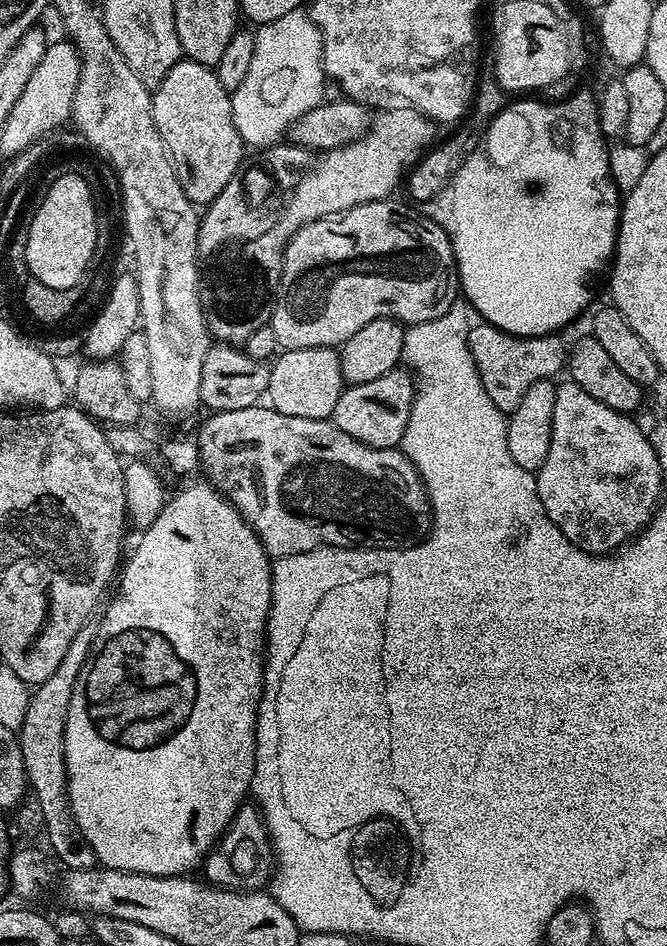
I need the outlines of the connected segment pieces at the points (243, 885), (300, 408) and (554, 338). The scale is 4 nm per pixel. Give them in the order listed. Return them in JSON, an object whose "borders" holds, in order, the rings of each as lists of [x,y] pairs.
{"borders":[[[[245,803],[236,811],[236,816],[228,824],[228,829],[216,842],[215,848],[204,858],[203,879],[221,888],[237,890],[260,890],[269,883],[274,871],[272,841],[268,839],[268,828],[264,824],[255,803]]],[[[290,348],[271,361],[266,400],[270,407],[287,416],[327,420],[345,387],[336,348]]],[[[473,323],[468,330],[470,354],[490,402],[494,402],[500,412],[510,414],[534,382],[552,380],[555,372],[565,367],[566,344],[559,335],[515,336],[495,328],[493,324],[479,323]]]]}

